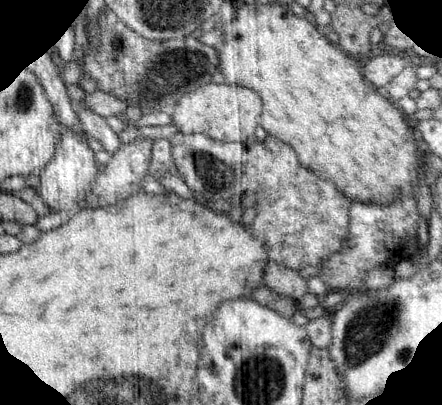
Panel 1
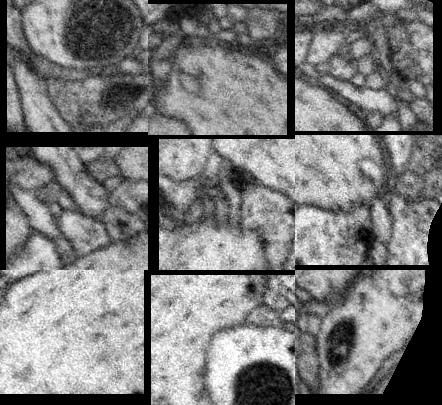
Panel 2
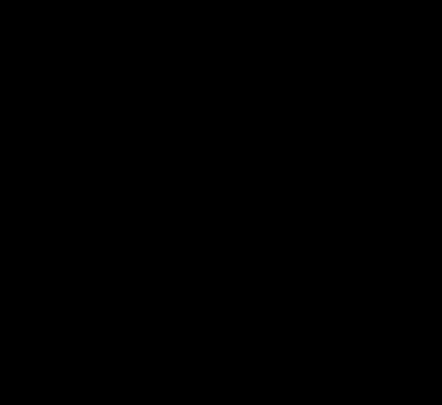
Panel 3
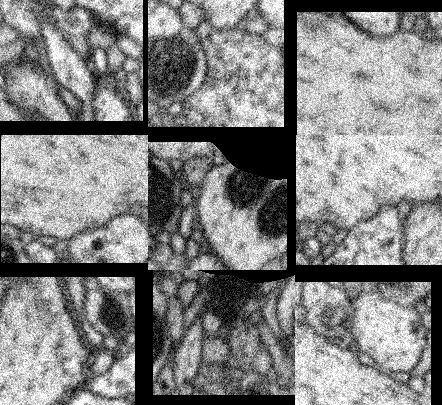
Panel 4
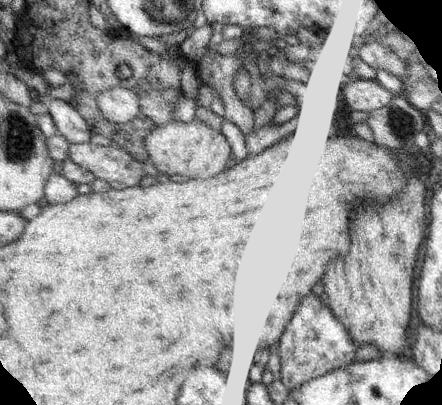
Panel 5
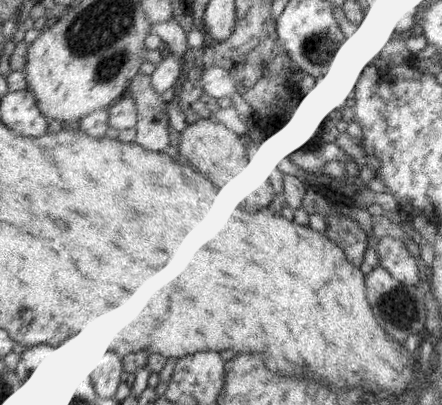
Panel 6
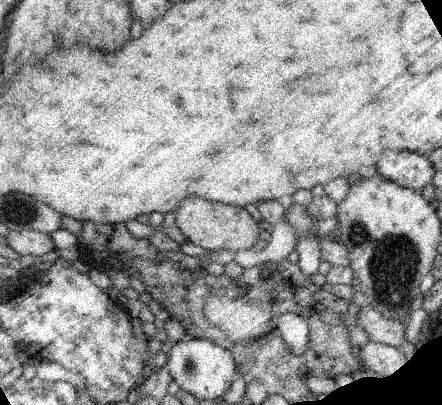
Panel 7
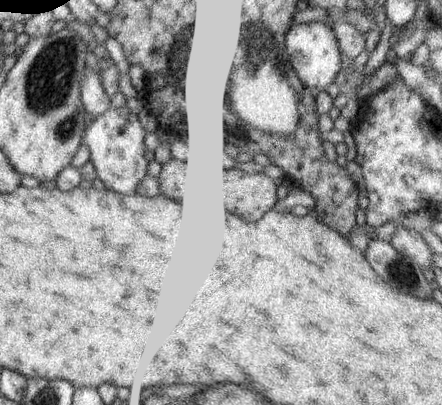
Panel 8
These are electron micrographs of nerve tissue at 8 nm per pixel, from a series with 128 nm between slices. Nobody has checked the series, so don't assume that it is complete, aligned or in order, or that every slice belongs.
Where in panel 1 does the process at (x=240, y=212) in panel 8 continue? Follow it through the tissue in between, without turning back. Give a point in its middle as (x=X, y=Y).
(x=222, y=112)

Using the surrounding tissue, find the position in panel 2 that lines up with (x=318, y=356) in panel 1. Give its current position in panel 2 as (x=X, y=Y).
(x=308, y=338)

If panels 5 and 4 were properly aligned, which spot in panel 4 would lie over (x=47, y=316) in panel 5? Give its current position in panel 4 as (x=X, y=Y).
(x=334, y=116)

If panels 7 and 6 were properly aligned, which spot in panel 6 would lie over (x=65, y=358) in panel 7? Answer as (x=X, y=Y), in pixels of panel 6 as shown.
(x=438, y=132)

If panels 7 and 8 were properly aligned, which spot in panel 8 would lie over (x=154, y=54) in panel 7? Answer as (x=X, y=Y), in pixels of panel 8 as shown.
(x=215, y=350)

